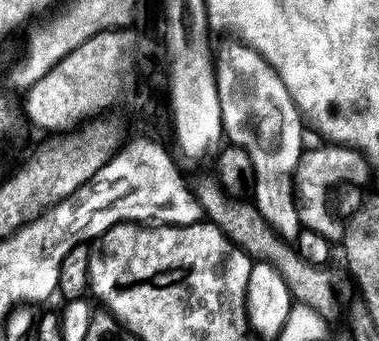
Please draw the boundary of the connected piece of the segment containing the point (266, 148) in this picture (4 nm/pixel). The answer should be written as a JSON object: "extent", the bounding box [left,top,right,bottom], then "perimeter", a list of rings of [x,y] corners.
{"extent":[215,39,305,244],"perimeter":[[[237,39],[225,41],[218,46],[215,61],[224,136],[250,154],[255,171],[253,202],[285,242],[296,244],[303,226],[295,205],[292,177],[305,152],[304,116],[280,75],[251,46]]]}

